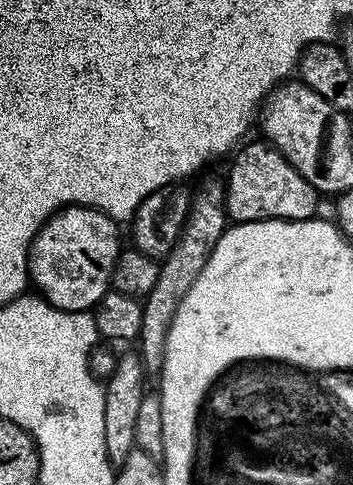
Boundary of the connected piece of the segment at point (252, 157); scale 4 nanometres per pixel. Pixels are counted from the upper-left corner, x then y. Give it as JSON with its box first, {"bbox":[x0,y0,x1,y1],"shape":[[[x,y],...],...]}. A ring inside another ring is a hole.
{"bbox":[224,140,318,223],"shape":[[[259,140],[260,142],[252,142],[241,145],[239,149],[235,151],[234,157],[231,159],[232,167],[228,170],[228,182],[226,178],[226,189],[224,192],[224,209],[233,223],[238,222],[306,222],[315,219],[315,206],[318,197],[318,191],[308,183],[308,181],[299,174],[295,168],[288,162],[286,156],[282,156],[282,152],[278,152],[275,146],[269,144],[267,141]]]}

